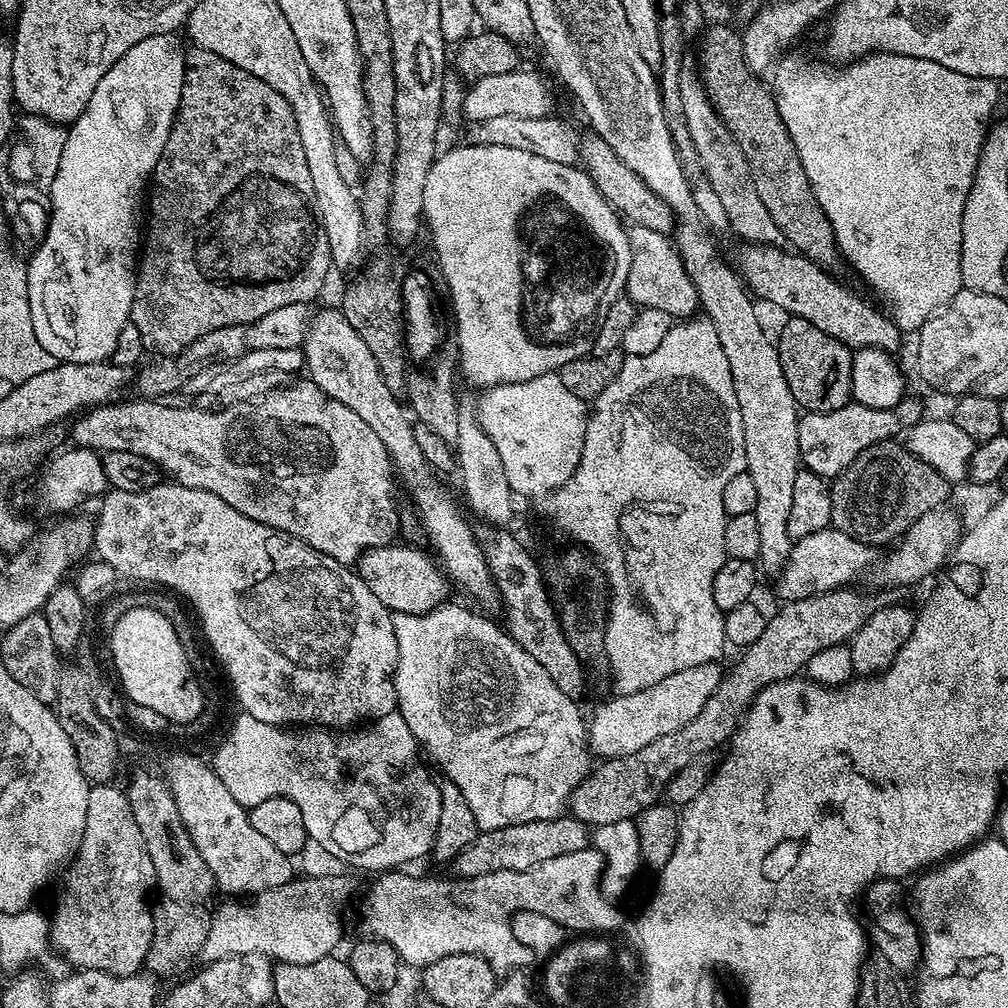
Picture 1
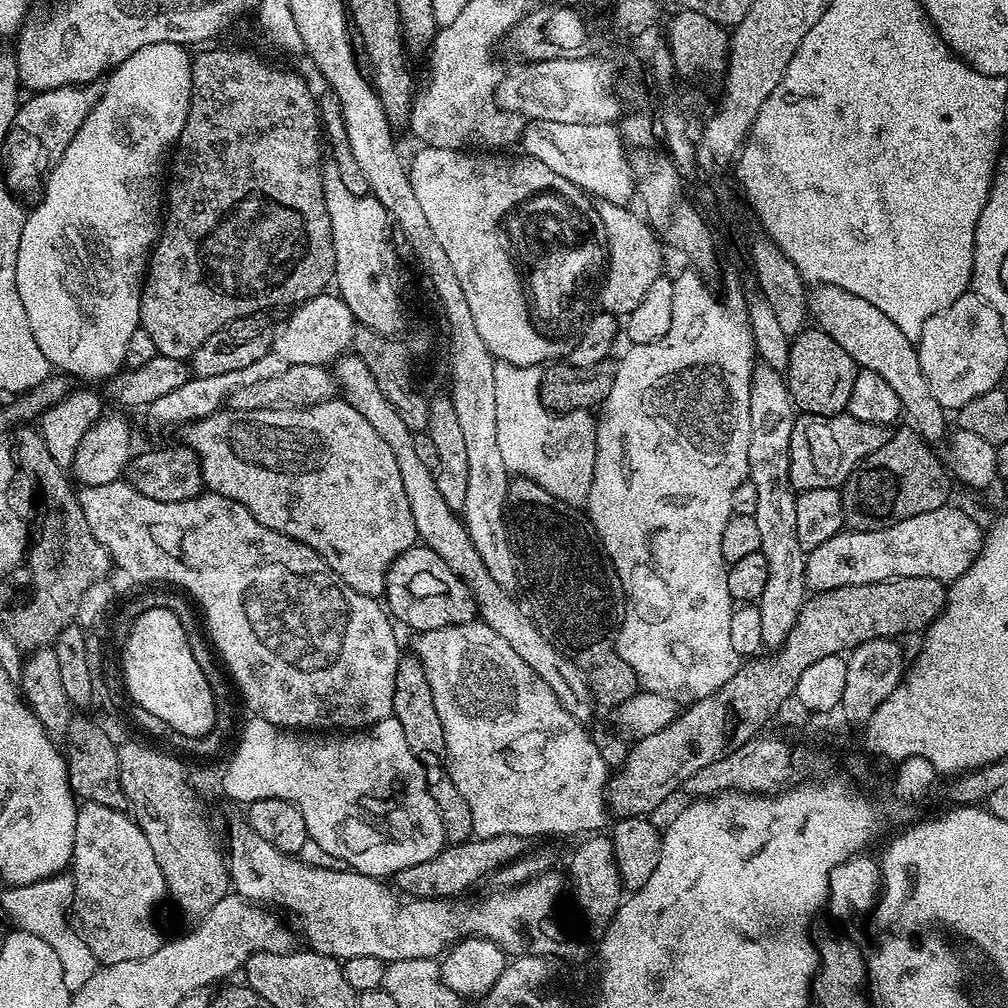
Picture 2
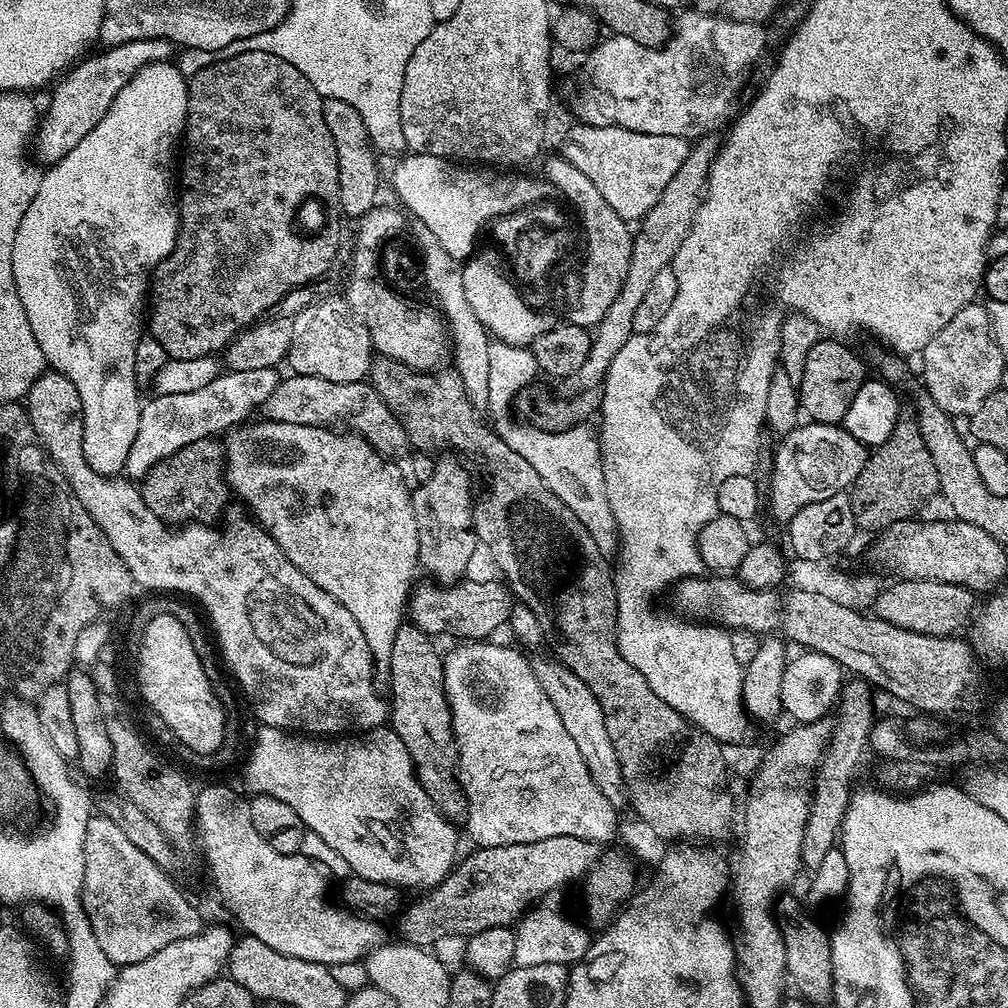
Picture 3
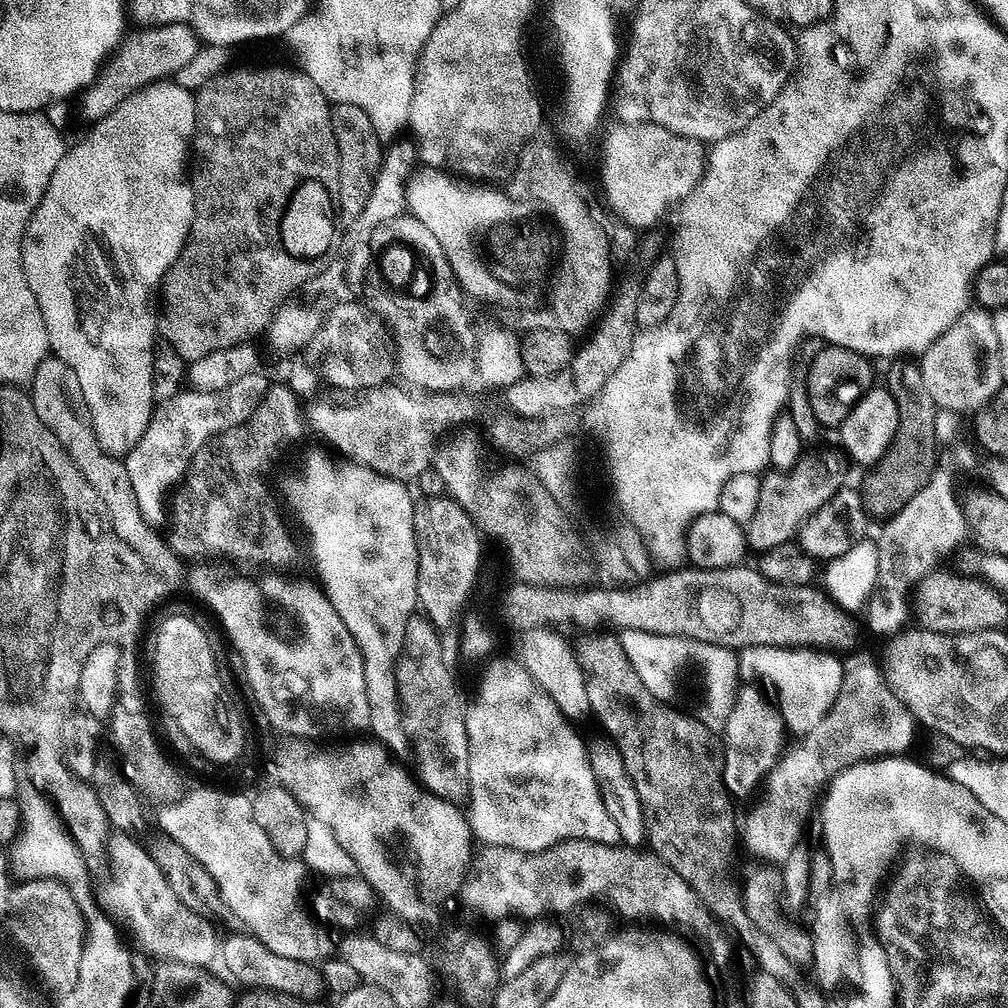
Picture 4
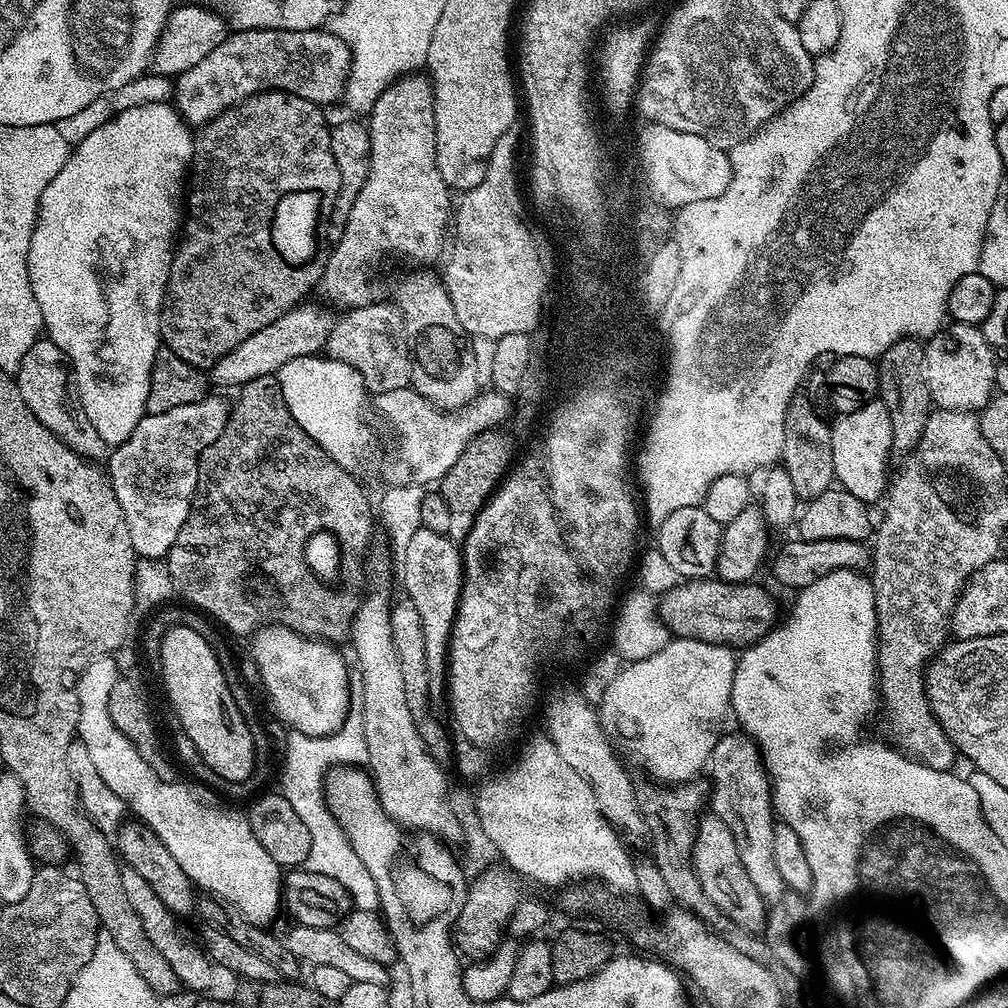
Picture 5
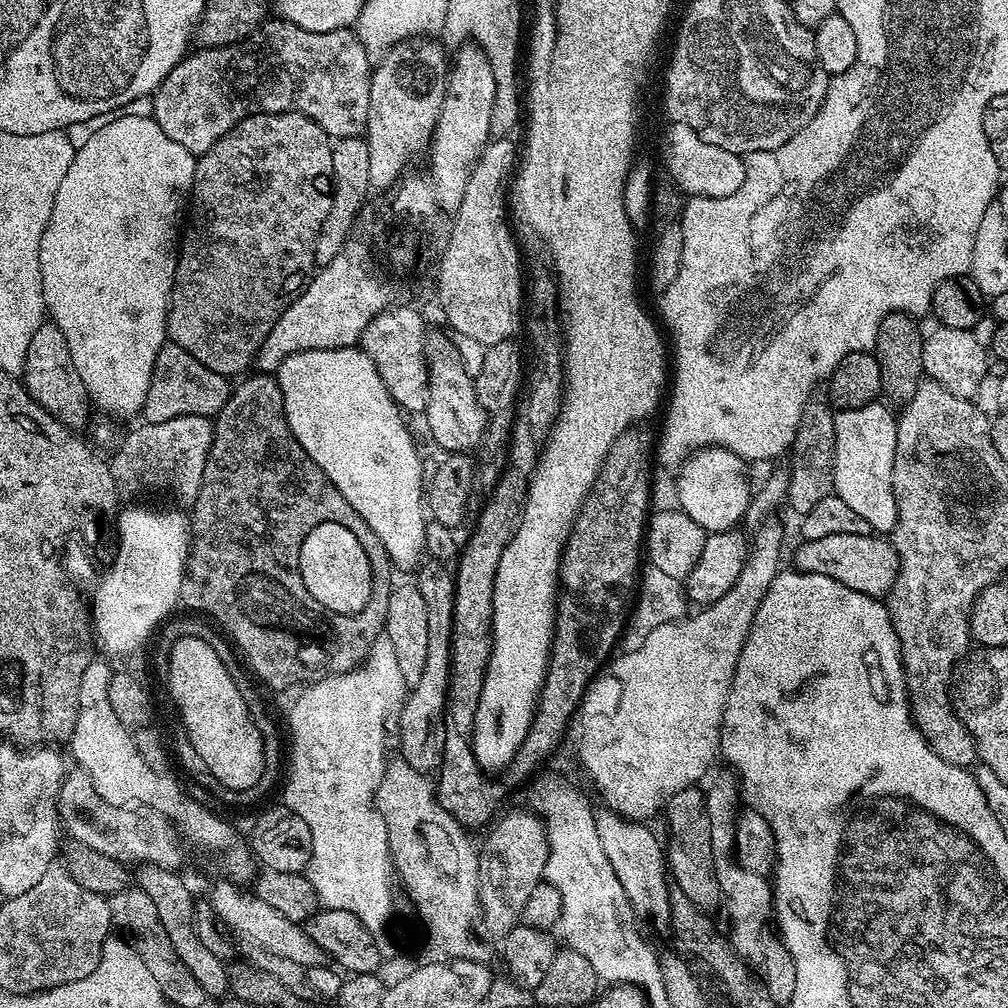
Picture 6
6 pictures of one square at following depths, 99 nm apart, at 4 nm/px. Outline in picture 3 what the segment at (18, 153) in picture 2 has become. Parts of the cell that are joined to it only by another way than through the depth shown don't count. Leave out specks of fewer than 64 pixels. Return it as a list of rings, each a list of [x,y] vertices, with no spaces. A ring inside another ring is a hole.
[[[150,38],[138,42],[113,44],[100,51],[104,52],[93,51],[85,55],[51,89],[53,92],[48,100],[48,109],[45,112],[43,109],[34,133],[35,155],[37,152],[45,160],[45,165],[56,164],[66,154],[70,154],[70,150],[74,150],[74,146],[78,146],[78,142],[82,142],[82,138],[86,138],[86,134],[90,134],[90,130],[94,130],[94,126],[102,122],[114,98],[118,98],[118,90],[122,90],[122,86],[126,86],[126,82],[130,82],[130,78],[134,78],[138,70],[142,70],[147,64],[171,61],[174,45],[162,38]]]

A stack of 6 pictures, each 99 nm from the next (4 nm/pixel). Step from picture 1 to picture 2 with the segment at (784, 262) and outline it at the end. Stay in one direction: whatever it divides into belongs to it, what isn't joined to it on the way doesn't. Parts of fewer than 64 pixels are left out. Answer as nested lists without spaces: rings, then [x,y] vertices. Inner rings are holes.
[[[833,284],[815,285],[807,299],[808,311],[815,327],[830,334],[830,338],[834,338],[834,342],[838,342],[838,346],[850,354],[857,369],[879,374],[886,378],[886,382],[890,382],[894,394],[898,394],[903,415],[912,419],[909,421],[917,434],[929,442],[943,441],[949,431],[950,420],[944,417],[947,416],[946,410],[938,398],[930,394],[930,386],[926,382],[926,374],[922,374],[920,353],[914,341],[906,338],[900,327],[890,322],[890,318],[886,318],[878,306]]]

